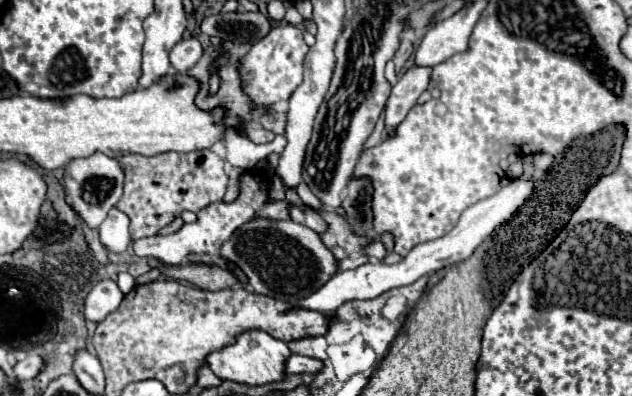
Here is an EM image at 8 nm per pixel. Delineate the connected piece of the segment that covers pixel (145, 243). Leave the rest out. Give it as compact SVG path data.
M244 174L240 184L242 184L242 192L240 192L240 196L232 204L216 202L216 204L200 210L198 212L198 222L196 224L184 224L182 230L176 232L176 234L170 234L170 236L150 236L150 238L136 240L132 244L134 246L134 254L140 256L140 258L156 258L162 264L176 266L192 252L216 254L220 250L220 246L232 236L232 230L236 230L236 226L242 226L244 222L250 222L252 218L256 218L256 214L264 214L264 218L272 218L272 220L288 220L288 202L286 200L274 202L274 204L266 204L268 182L262 176Z

